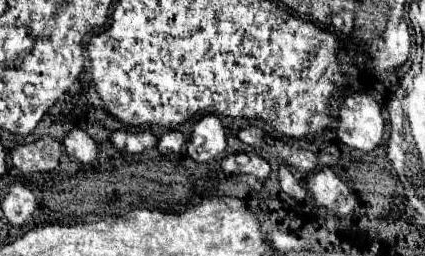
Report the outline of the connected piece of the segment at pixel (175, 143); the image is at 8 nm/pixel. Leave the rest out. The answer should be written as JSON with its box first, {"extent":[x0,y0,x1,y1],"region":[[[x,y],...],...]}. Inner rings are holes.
{"extent":[157,131,185,155],"region":[[[167,131],[161,139],[159,139],[159,145],[157,149],[163,153],[163,155],[169,155],[169,153],[181,153],[185,147],[185,137],[181,131]]]}

